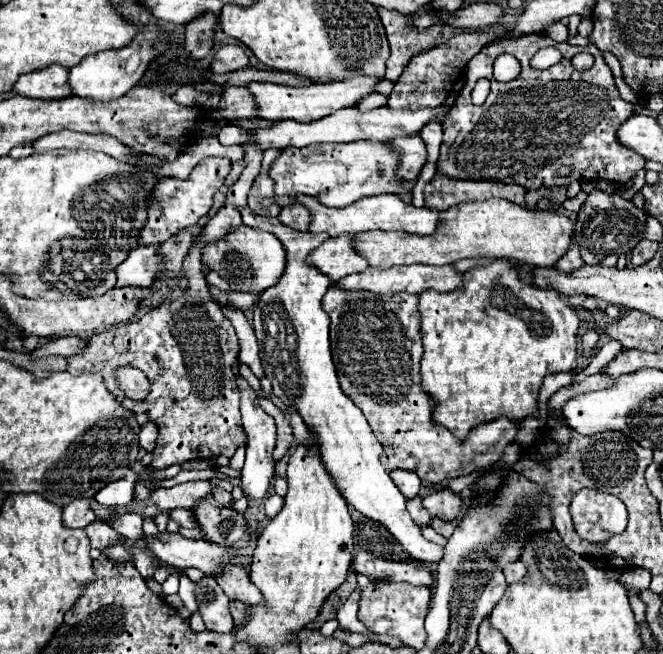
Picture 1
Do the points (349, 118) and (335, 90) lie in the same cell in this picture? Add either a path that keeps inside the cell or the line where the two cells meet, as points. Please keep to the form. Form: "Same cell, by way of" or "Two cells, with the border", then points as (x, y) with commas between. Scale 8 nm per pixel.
Two cells, with the border (274, 122), (294, 120), (298, 123), (311, 123), (332, 115), (332, 113), (340, 109), (356, 106)

